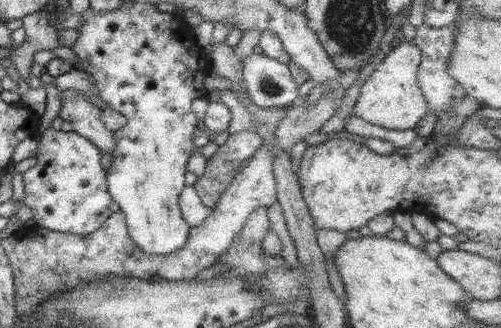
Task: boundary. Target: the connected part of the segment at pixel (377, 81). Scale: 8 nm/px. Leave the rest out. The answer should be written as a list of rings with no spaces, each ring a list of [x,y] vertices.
[[[399,43],[374,69],[372,75],[360,89],[360,96],[352,115],[372,125],[394,130],[416,127],[416,123],[428,113],[428,105],[419,87],[417,74],[422,62],[420,49],[413,43]]]

